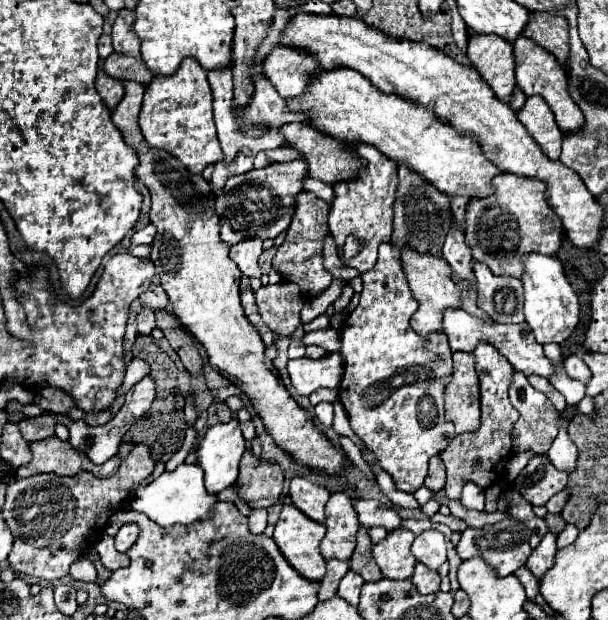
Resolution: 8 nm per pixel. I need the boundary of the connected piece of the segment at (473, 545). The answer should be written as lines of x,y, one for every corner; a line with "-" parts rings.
508,517
504,521
486,525
482,529
468,527
462,533
462,539
456,545
456,551
458,551
460,559
470,559
474,555
480,555
488,565
498,569
500,577
506,577
506,575
512,575
516,569
520,569
524,565
524,561
528,561
528,557
532,553
532,547
528,541
530,541
530,529
526,529
526,525
522,525
522,521

